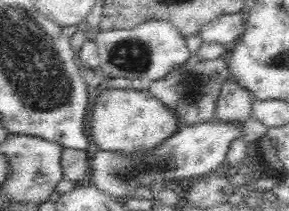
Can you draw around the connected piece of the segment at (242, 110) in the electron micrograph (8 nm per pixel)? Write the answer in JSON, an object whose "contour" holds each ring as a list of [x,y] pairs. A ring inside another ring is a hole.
{"contour":[[[233,79],[225,81],[217,102],[214,104],[213,122],[245,123],[253,112],[253,101],[249,92],[235,83]]]}

